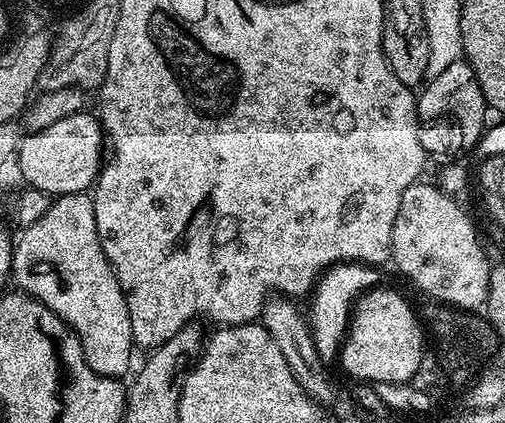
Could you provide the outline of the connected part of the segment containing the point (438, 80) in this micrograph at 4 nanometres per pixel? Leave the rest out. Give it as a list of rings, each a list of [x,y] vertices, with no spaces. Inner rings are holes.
[[[465,58],[457,59],[452,65],[448,65],[448,69],[433,76],[421,91],[416,99],[420,128],[418,136],[427,156],[458,157],[461,151],[472,150],[477,145],[478,138],[484,133],[484,113],[488,106],[476,81],[472,65],[467,63]]]

